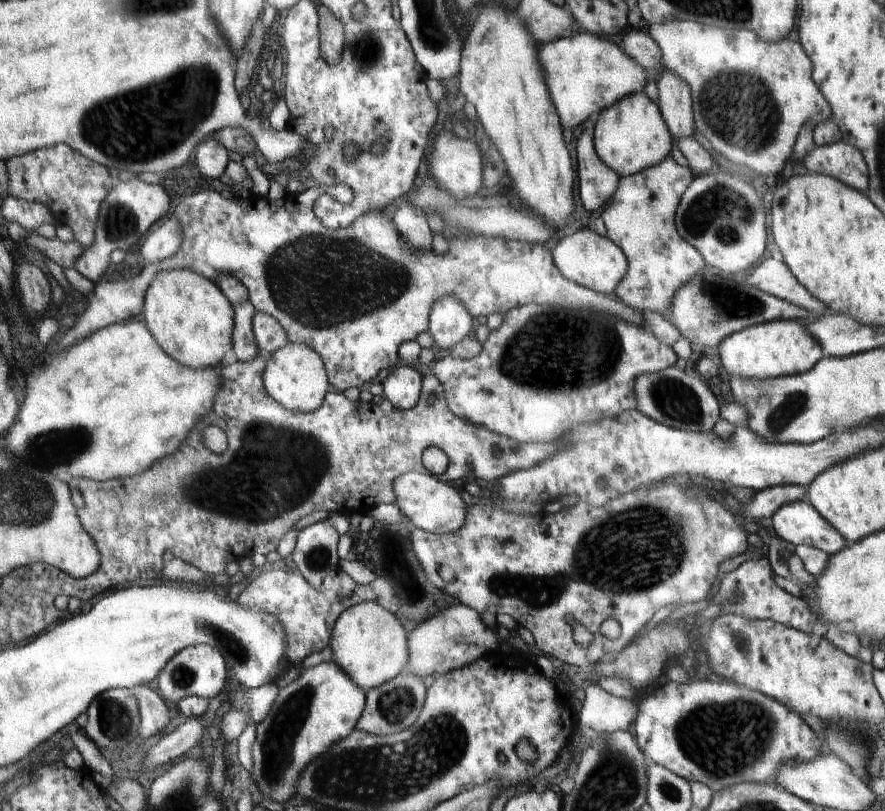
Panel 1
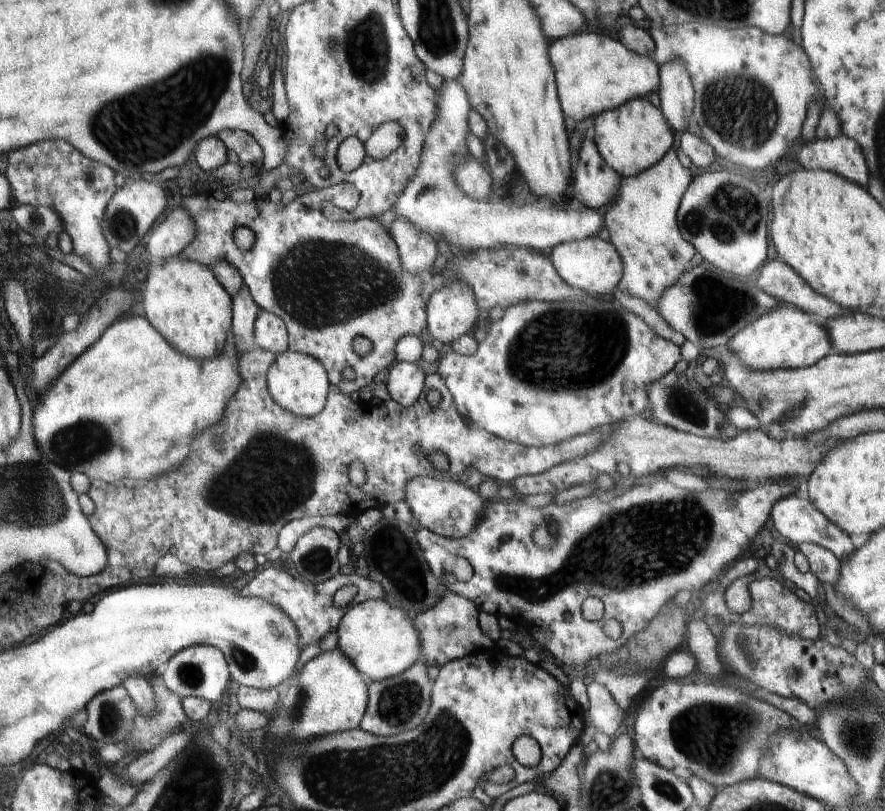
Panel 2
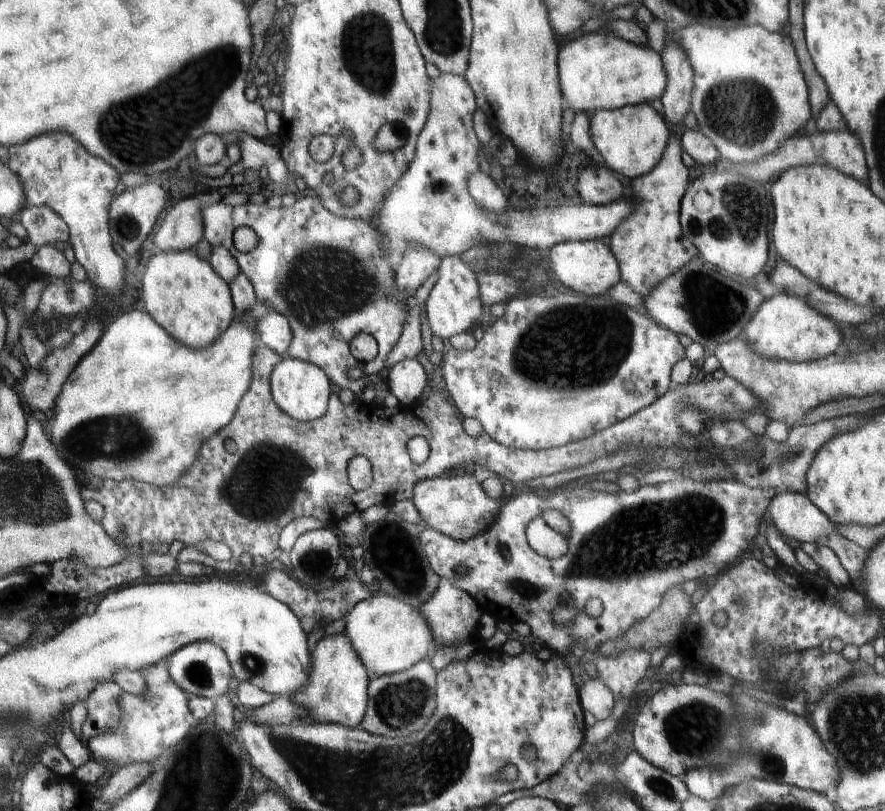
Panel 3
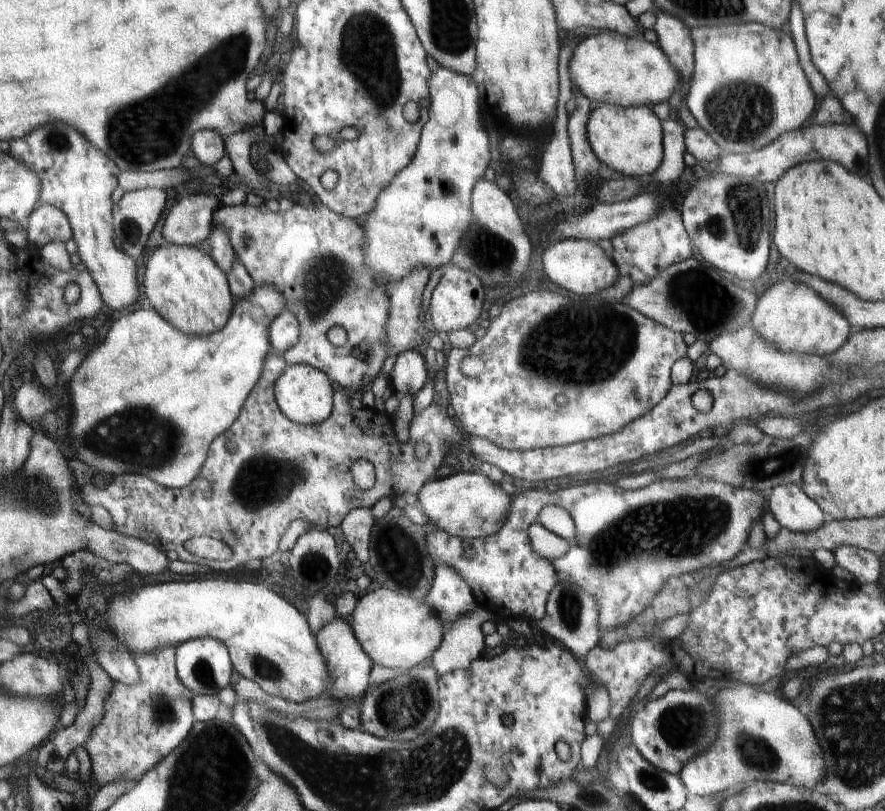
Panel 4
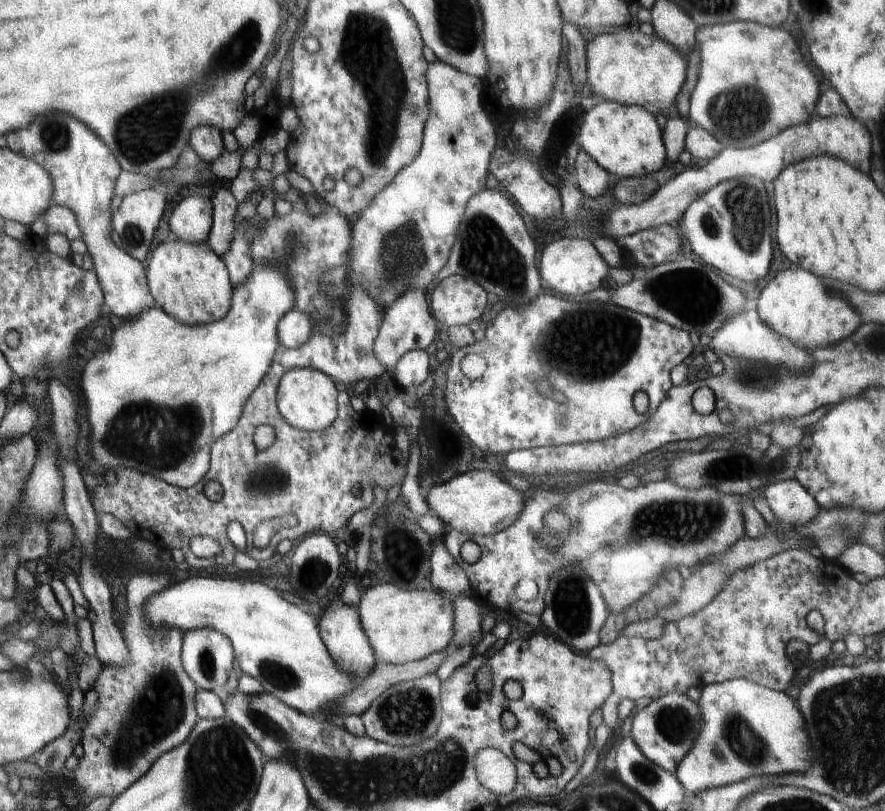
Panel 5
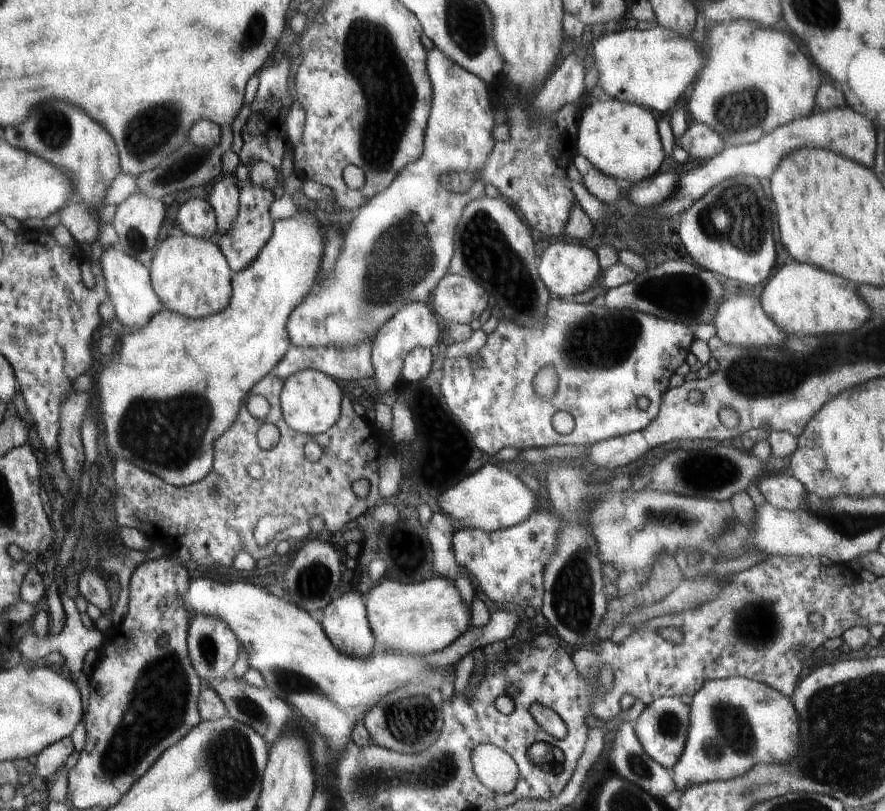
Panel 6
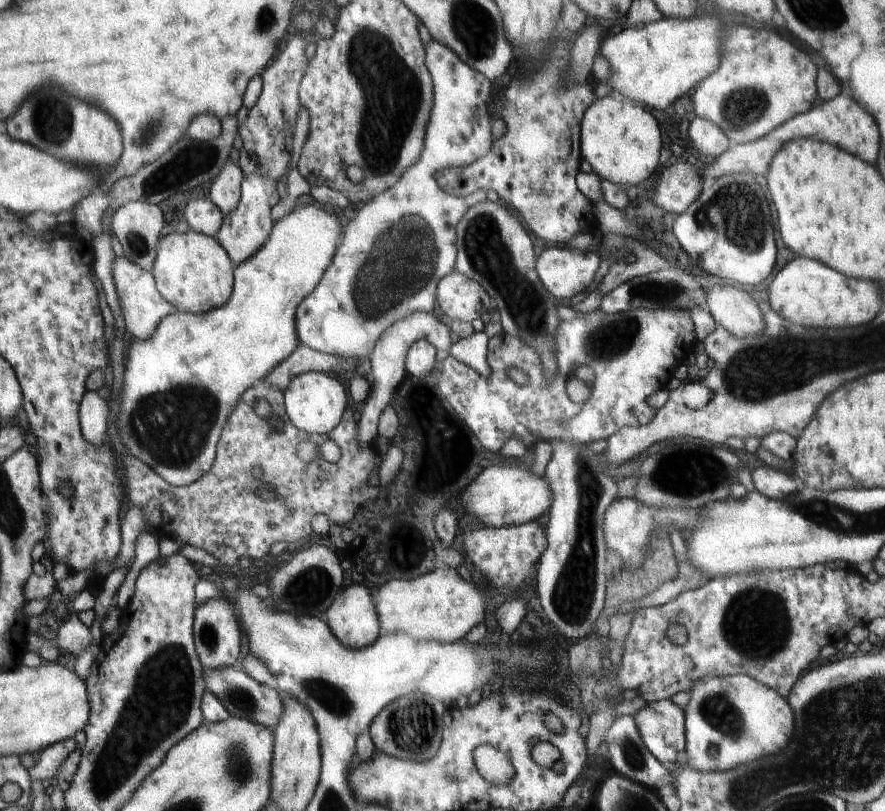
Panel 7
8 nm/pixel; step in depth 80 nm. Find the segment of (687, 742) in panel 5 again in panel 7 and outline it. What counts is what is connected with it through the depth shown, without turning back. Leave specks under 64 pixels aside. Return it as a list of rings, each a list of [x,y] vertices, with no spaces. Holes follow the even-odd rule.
[[[670,698],[646,703],[633,717],[646,748],[671,771],[685,750],[685,711]]]

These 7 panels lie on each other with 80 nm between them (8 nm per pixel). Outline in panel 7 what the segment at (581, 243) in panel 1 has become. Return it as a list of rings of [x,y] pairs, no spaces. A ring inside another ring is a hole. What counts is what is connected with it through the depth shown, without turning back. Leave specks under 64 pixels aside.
[[[548,248],[537,262],[542,284],[558,302],[585,292],[594,282],[598,266],[600,258],[596,256],[596,249],[581,253],[567,248]]]

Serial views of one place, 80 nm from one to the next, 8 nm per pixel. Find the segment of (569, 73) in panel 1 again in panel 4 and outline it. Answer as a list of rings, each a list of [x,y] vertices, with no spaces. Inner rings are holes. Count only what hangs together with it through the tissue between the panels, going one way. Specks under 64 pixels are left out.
[[[592,31],[592,34],[580,36],[573,48],[572,57],[568,64],[572,90],[577,89],[591,100],[593,108],[600,104],[637,107],[655,105],[670,100],[678,85],[680,72],[676,70],[668,55],[656,43],[651,43],[642,37],[627,37],[616,31]]]

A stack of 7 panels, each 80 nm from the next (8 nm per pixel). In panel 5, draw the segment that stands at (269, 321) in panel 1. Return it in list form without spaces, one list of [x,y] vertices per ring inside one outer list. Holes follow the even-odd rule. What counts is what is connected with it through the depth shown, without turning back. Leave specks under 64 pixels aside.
[[[290,309],[277,324],[277,339],[281,349],[297,349],[313,336],[313,322],[301,310]]]

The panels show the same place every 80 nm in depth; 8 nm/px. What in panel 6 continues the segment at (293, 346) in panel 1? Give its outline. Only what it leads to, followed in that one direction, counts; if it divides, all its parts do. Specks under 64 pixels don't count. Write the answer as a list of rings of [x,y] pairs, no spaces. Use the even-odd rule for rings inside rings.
[[[302,369],[294,373],[284,382],[280,399],[285,421],[298,433],[306,433],[310,436],[325,433],[341,418],[342,392],[332,377],[328,378],[328,375],[322,371]]]

